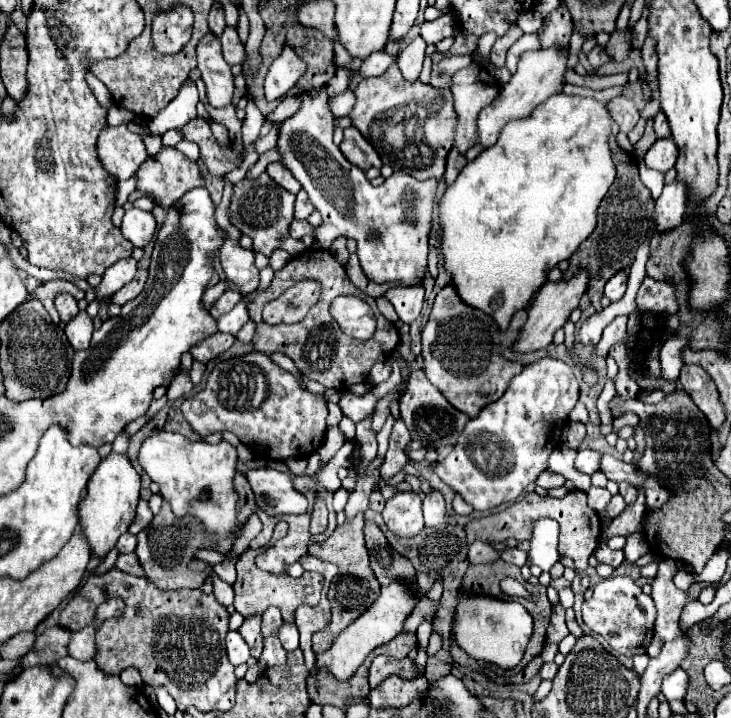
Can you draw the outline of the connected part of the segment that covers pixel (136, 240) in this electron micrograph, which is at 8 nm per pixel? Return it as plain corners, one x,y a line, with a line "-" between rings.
132,208
124,214
124,220
122,220
122,226
120,226
122,234
138,248
144,248
154,232
156,232
156,220
152,216
152,212
144,212
144,210
138,210
138,208

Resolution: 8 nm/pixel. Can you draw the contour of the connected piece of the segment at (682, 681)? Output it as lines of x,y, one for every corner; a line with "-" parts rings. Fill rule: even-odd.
676,668
662,680
662,694
666,700
684,700
684,692
688,688
688,676
682,668

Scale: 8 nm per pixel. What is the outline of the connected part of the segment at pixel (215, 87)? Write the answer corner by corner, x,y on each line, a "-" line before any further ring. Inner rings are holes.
208,32
196,46
198,54
198,70
202,72
202,80
208,90
208,102
214,108
224,108
232,104
234,92
234,76
230,66
226,64
220,48
220,38

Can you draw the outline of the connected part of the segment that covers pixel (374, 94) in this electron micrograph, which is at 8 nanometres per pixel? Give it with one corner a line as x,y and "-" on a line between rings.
392,64
382,76
364,78
356,90
356,106
350,114
354,126
376,148
382,164
402,170
416,180
442,180
446,156
454,144
454,128
458,114
450,88
434,88
432,84
406,82
398,64

